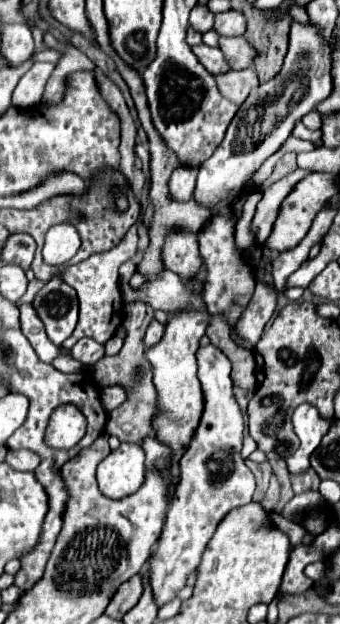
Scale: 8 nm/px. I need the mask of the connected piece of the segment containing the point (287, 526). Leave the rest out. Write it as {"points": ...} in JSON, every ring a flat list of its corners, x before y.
{"points":[[272,513,270,519,272,519,272,523,274,523,280,531,284,531,284,533,290,537,290,541,292,541,294,547,302,543,302,539,304,539,304,535,306,535,306,529,304,529,304,527,298,527,296,523,292,523,292,521,284,519,282,515,276,515,276,513]]}

